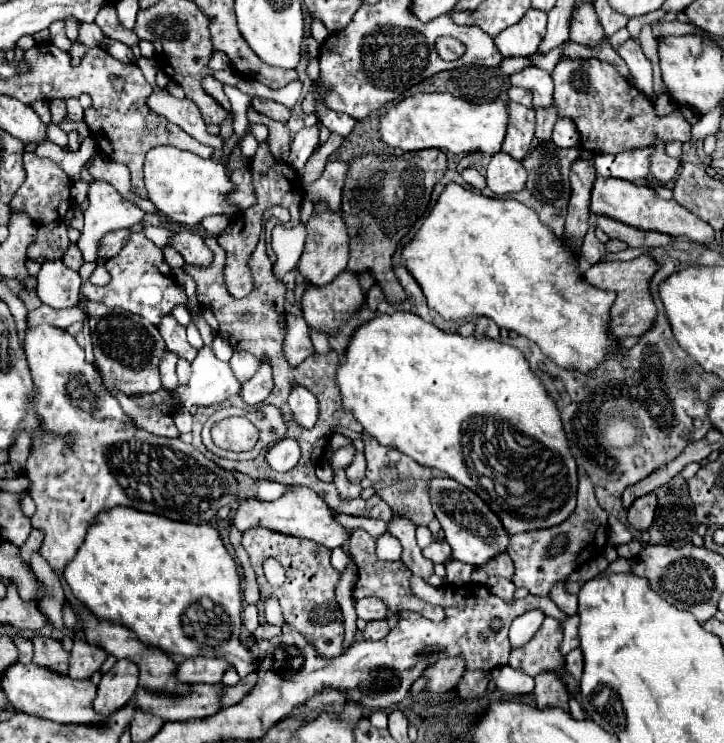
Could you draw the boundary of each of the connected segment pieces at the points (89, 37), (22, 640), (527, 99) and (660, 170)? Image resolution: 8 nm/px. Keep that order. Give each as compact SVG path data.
M91 22L91 24L83 24L81 26L81 34L79 34L77 40L83 42L87 48L93 48L93 46L99 46L101 38L103 38L101 28L95 22Z
M15 634L15 636L13 636L13 644L15 644L17 650L19 650L19 660L21 660L23 664L29 664L31 658L33 658L33 646L31 646L31 642L29 642L23 634Z
M511 88L511 90L509 90L509 98L511 98L513 102L519 102L519 104L527 106L527 108L533 108L533 98L531 98L531 92L529 92L529 90Z
M655 152L653 160L651 160L651 174L659 182L669 182L675 178L679 166L681 166L681 162L677 158L671 158L663 152Z

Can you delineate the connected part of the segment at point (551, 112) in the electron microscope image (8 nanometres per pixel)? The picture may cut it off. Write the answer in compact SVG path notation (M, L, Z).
M551 104L549 108L537 108L535 112L537 112L537 132L535 132L535 136L539 140L549 140L553 124L557 120L557 106Z

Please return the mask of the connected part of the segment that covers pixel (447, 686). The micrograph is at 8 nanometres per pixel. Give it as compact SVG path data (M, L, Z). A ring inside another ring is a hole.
M461 656L437 660L423 672L423 676L427 678L427 688L433 692L445 692L455 688L455 684L461 680L463 674L465 674L465 660L461 660Z

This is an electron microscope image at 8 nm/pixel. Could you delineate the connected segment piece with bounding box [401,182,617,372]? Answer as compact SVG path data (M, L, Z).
M449 182L445 186L445 190L441 192L439 200L435 202L435 206L431 208L429 216L425 218L425 222L421 224L421 228L417 230L417 234L413 236L413 240L409 240L403 250L401 250L401 264L409 270L409 274L417 280L417 284L421 286L425 298L427 298L427 304L429 308L437 310L445 320L457 320L457 322L463 322L463 320L473 320L473 316L489 316L491 320L497 322L499 328L505 328L505 330L515 330L519 336L525 336L529 340L533 340L541 352L545 356L549 356L557 366L563 366L563 368L577 368L581 372L589 372L591 368L599 366L603 362L603 358L607 356L607 348L609 346L617 346L617 340L613 340L611 336L607 336L607 324L609 324L609 308L615 300L615 294L613 292L603 292L603 290L597 290L593 286L589 286L581 274L577 272L577 260L575 256L561 244L559 238L553 236L553 232L543 226L537 218L537 212L527 208L525 204L513 200L513 198L489 198L489 196L483 196L479 192L473 192L473 190L465 190L463 186L455 184L455 182Z

